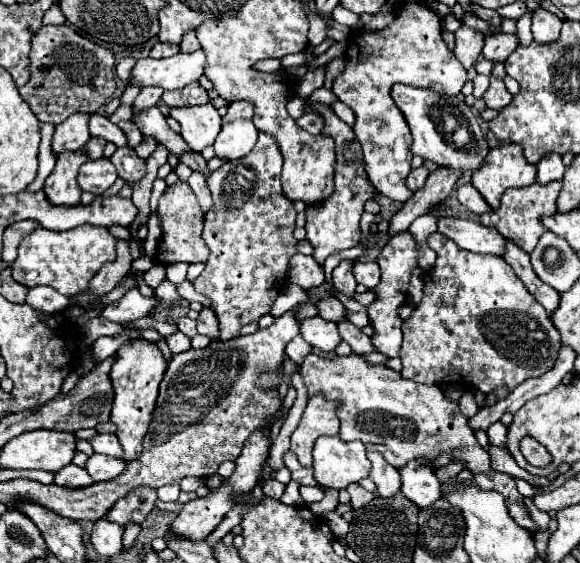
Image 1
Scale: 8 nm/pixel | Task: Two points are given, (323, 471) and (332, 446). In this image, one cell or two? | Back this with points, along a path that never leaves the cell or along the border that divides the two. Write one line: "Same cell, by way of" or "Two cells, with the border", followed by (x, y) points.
Same cell, by way of (327, 457)

